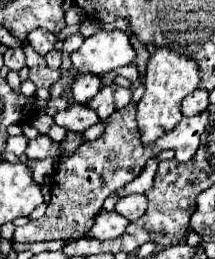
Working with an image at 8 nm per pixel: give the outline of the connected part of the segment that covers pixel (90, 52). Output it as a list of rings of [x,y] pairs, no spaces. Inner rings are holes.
[[[99,30],[97,34],[85,38],[81,48],[71,54],[71,62],[79,72],[93,72],[99,76],[115,68],[135,64],[135,60],[137,54],[129,44],[129,36],[121,30]]]

